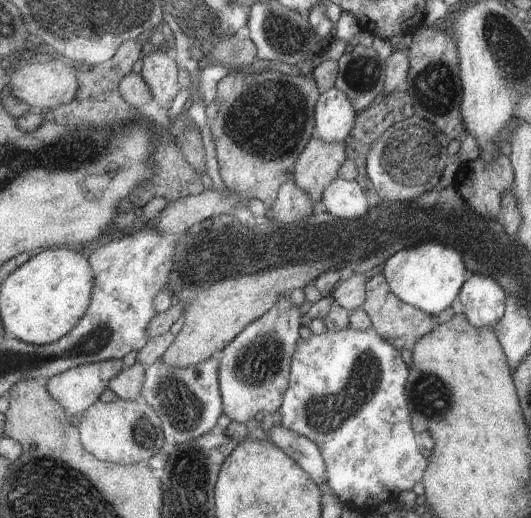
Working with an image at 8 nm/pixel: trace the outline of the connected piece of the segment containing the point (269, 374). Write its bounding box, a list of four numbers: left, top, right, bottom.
[221,298,301,422]

